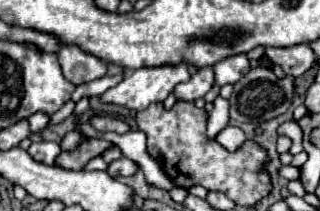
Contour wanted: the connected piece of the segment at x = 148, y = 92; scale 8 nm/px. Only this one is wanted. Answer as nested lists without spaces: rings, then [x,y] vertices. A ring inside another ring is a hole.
[[[164,65],[136,69],[124,75],[124,79],[100,95],[100,103],[114,103],[130,111],[144,111],[150,103],[162,103],[178,83],[190,79],[188,65]]]

